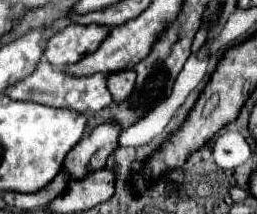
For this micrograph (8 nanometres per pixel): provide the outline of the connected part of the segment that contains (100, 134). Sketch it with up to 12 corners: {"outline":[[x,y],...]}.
{"outline":[[101,124],[65,156],[73,180],[107,166],[119,128]]}

